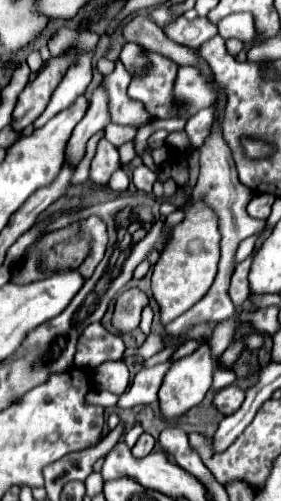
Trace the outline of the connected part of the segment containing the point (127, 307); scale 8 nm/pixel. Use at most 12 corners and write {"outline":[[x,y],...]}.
{"outline":[[138,288],[116,298],[112,326],[132,332],[148,298]]}

